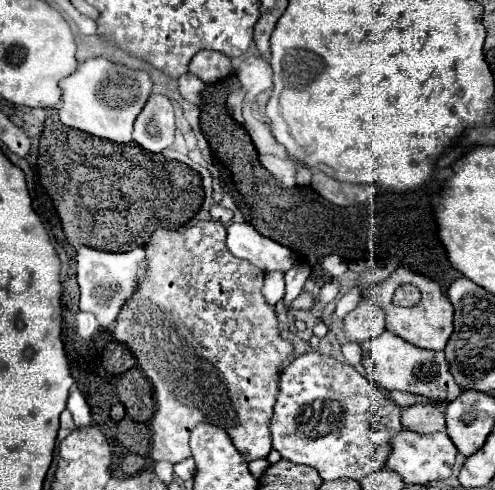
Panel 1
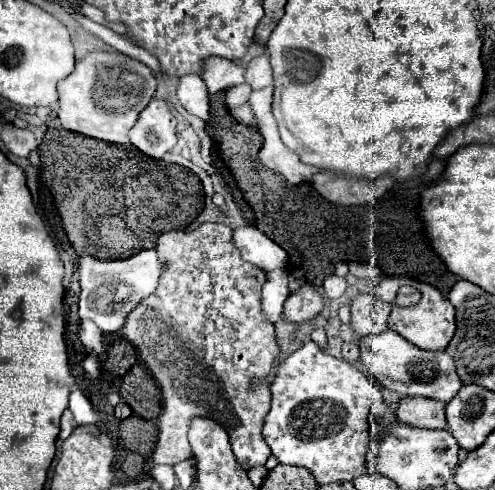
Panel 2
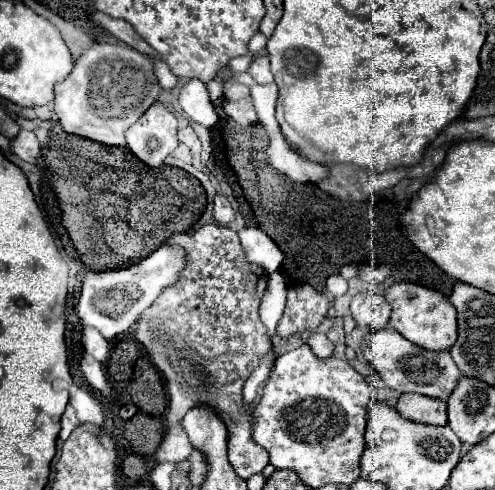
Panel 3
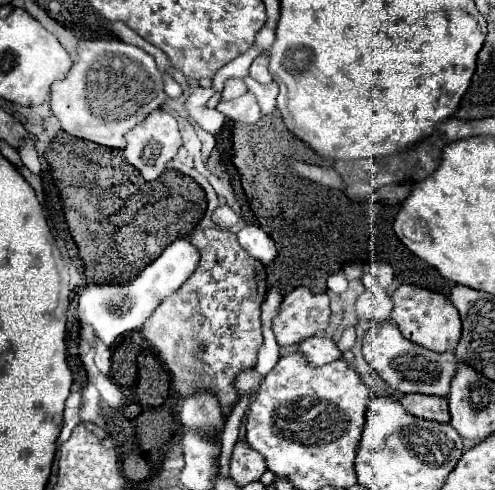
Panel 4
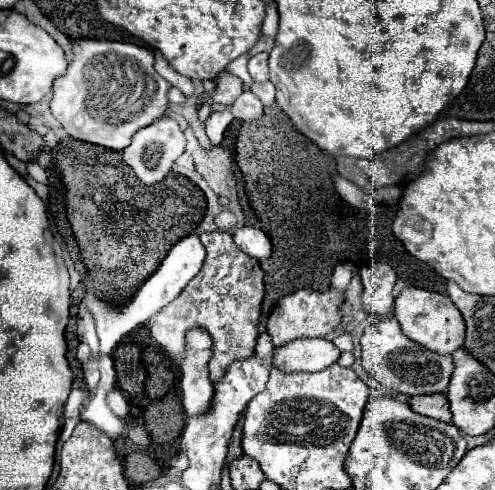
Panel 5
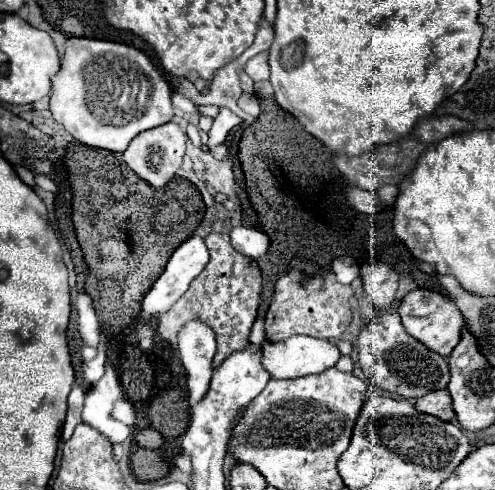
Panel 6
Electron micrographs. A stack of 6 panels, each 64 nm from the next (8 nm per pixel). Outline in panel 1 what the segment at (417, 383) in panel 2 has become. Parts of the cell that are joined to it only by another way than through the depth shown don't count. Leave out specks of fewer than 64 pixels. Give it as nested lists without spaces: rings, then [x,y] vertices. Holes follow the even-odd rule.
[[[388,330],[376,338],[362,342],[360,346],[362,365],[366,368],[370,380],[384,390],[400,390],[400,392],[426,396],[430,400],[448,400],[448,402],[460,396],[462,392],[462,388],[456,384],[454,376],[450,374],[444,352],[418,348]]]

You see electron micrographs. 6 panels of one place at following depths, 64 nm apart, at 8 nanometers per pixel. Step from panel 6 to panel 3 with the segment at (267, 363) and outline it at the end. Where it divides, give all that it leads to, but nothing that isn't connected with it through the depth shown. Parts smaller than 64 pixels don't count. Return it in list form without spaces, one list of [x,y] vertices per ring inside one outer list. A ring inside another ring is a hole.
[[[310,334],[310,338],[306,340],[306,344],[310,346],[310,350],[314,352],[314,356],[318,356],[320,360],[326,360],[334,354],[334,344],[326,338],[326,334]]]

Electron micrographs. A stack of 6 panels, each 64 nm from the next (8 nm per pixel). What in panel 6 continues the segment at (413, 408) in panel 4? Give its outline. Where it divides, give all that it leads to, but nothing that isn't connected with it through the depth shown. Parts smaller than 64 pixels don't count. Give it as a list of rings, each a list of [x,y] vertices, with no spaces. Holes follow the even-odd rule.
[[[436,390],[436,392],[430,392],[428,396],[422,396],[416,402],[416,408],[420,408],[420,412],[424,412],[424,414],[432,414],[432,416],[448,420],[448,422],[454,418],[452,398],[450,398],[448,390]]]

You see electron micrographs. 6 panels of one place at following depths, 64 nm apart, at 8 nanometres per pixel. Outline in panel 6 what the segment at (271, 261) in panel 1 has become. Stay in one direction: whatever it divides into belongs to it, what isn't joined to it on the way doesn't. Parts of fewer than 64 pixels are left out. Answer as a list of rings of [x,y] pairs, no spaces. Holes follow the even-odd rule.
[[[236,226],[230,230],[230,240],[232,240],[232,246],[248,256],[248,258],[260,258],[268,252],[268,246],[270,246],[270,240],[264,232],[256,230],[256,228],[248,228],[248,226]]]

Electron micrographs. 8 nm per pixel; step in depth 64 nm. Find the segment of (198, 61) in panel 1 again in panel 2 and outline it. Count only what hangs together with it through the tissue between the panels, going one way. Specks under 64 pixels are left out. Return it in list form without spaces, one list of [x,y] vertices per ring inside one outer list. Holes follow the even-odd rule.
[[[212,58],[212,60],[206,60],[202,78],[208,86],[208,92],[216,94],[220,90],[226,90],[230,82],[244,84],[244,68],[236,66],[234,62],[228,62],[228,60]]]

